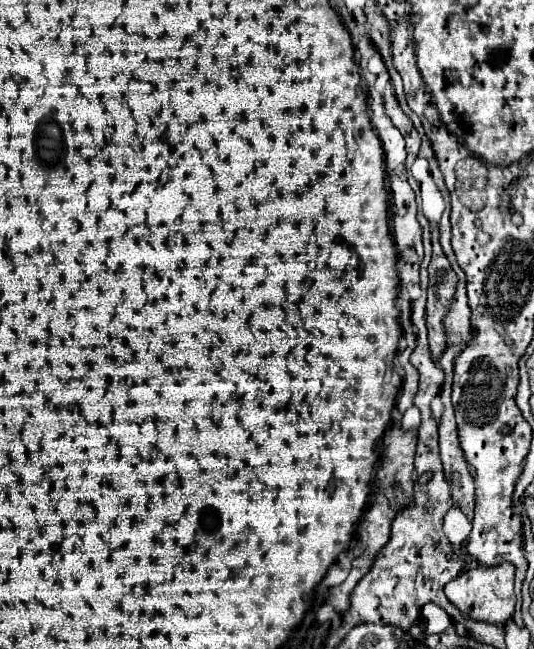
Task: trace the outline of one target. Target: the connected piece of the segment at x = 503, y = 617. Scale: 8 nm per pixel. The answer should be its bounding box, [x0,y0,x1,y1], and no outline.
[446,563,516,625]

